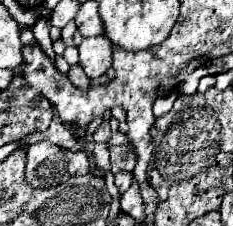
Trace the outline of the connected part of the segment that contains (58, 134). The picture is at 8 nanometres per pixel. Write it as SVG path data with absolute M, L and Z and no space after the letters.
M54 119L46 131L32 133L32 135L26 135L26 139L22 139L22 143L26 147L32 143L38 143L38 141L50 141L52 145L58 145L58 147L68 149L68 151L80 151L82 149L78 139L70 133L70 129L60 119Z

